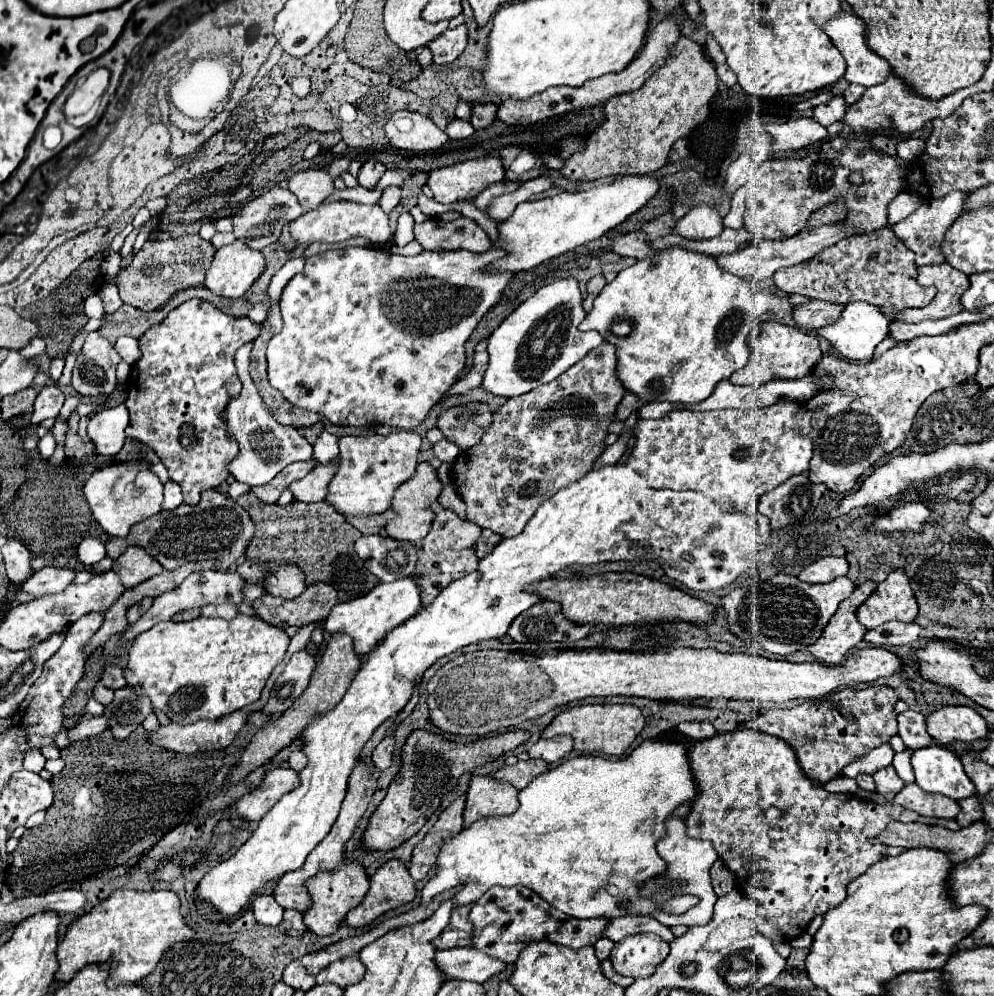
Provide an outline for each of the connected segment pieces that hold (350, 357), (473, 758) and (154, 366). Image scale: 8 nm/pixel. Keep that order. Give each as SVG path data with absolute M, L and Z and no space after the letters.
M346 247L346 249L328 249L324 253L318 253L314 257L306 259L306 267L302 273L292 277L288 285L284 287L282 299L280 299L280 313L284 319L282 331L272 337L268 343L268 381L274 389L278 389L292 405L308 411L322 413L330 423L334 425L354 425L354 427L372 427L372 425L390 425L396 429L412 431L416 429L428 411L446 395L446 391L454 385L456 375L466 365L466 353L464 343L476 329L478 321L488 313L488 309L498 303L502 297L502 291L512 281L512 273L502 275L486 275L482 269L504 257L506 253L502 249L490 249L486 253L470 253L464 249L454 251L422 251L414 257L400 257L392 255L384 249L370 249L370 247Z
M516 729L460 745L446 741L430 731L414 731L406 739L406 745L402 749L402 769L398 771L396 779L390 783L388 793L378 805L378 809L372 813L370 823L362 835L360 847L366 851L396 849L398 845L402 845L422 829L428 817L438 809L442 797L456 787L458 779L466 771L472 771L480 765L486 765L488 761L494 761L502 753L508 753L518 745L522 745L526 739L528 733Z
M190 299L168 313L168 317L148 329L140 337L142 359L132 365L132 373L126 381L128 399L126 407L130 411L130 423L126 427L126 435L134 437L156 451L168 475L174 483L180 485L184 503L196 505L200 501L202 489L214 489L228 479L226 465L236 457L236 443L226 435L226 423L222 419L222 411L228 401L240 393L242 383L236 375L234 355L236 349L244 343L256 339L260 333L260 325L252 323L248 317L236 319L222 313L208 301Z

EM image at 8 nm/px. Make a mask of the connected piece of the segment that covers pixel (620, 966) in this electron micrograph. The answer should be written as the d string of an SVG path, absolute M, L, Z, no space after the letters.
M640 933L618 941L612 949L610 961L620 975L648 977L654 967L668 957L670 945L654 933Z

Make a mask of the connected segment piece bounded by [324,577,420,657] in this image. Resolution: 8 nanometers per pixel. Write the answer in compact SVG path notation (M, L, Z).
M406 577L392 583L378 583L368 595L334 605L332 613L324 623L324 631L328 631L330 635L334 633L350 635L356 655L366 657L372 651L372 647L376 647L388 635L388 631L396 629L400 623L416 615L418 609L420 609L420 589L416 579Z

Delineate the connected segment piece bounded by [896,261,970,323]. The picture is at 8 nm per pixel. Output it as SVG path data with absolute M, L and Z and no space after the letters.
M946 261L932 267L918 267L918 283L934 285L938 289L934 301L922 309L906 309L896 315L896 321L918 323L924 319L942 319L962 311L960 297L970 287L968 275L956 271Z

